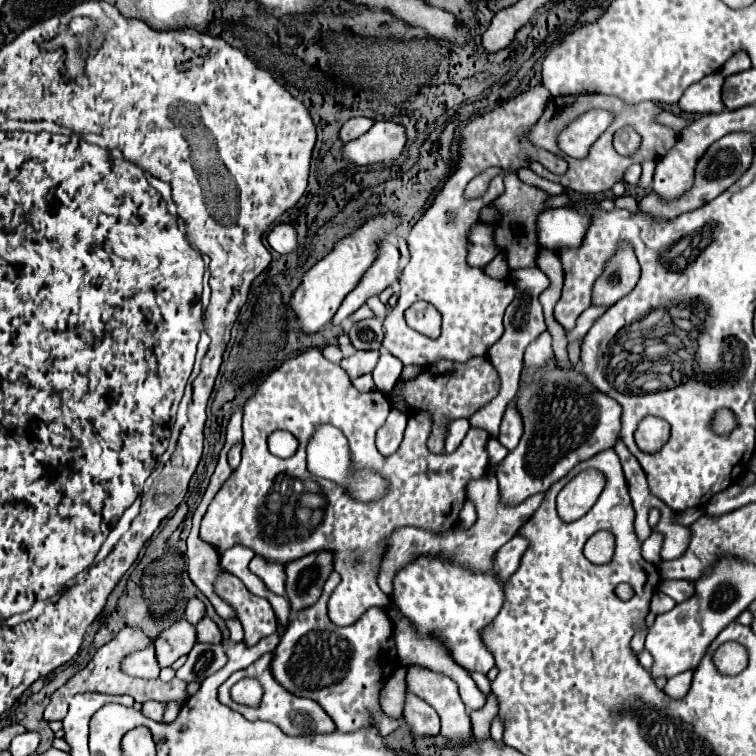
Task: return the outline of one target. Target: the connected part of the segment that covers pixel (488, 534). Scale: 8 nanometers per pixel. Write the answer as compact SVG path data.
M488 474L480 480L469 482L466 497L474 502L476 512L478 512L478 520L470 530L462 530L460 526L456 526L442 536L442 534L432 534L432 532L426 532L420 528L400 528L398 532L392 534L392 538L390 538L392 544L390 544L388 552L384 554L384 562L380 566L380 576L378 576L378 584L384 594L392 596L392 580L394 580L396 572L400 572L400 568L404 568L404 564L410 564L420 554L444 556L444 560L460 560L460 564L468 564L468 568L472 568L472 572L490 572L492 554L500 546L504 546L510 538L516 536L520 526L538 510L544 494L530 496L528 500L524 500L524 504L516 504L516 506L500 504L500 492L498 492L496 478L492 474Z

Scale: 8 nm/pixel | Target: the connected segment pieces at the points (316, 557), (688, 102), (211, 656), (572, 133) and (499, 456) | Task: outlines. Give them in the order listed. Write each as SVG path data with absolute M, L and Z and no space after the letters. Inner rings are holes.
M314 552L304 556L304 560L294 560L286 566L286 596L292 614L316 604L324 582L334 570L332 558L332 552Z
M720 72L704 76L704 80L692 84L684 96L680 98L678 106L682 112L692 114L708 114L708 112L722 112L726 106L722 104L722 84L724 76Z
M198 642L190 654L186 664L176 672L176 676L184 682L202 682L210 674L218 672L226 664L228 656L224 644L202 644Z
M592 110L578 116L568 128L562 130L558 146L572 158L584 158L596 138L612 124L612 114L604 110Z
M490 438L488 444L486 444L486 450L488 452L489 463L491 465L499 464L508 454L508 450L496 440L496 438Z

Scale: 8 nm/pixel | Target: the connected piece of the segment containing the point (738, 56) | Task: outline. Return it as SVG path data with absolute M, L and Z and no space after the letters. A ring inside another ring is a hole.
M736 52L724 66L722 66L722 74L724 76L732 76L736 72L742 72L742 70L748 70L750 68L750 58L746 52Z

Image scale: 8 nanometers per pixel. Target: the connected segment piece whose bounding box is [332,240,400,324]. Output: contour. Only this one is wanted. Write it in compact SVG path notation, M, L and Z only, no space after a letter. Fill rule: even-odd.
M382 240L378 260L366 272L366 276L360 280L360 284L344 298L344 302L338 308L332 322L340 324L344 318L354 314L370 296L378 296L382 290L392 286L398 280L398 270L400 270L398 262L400 262L398 248L394 244L390 244L388 240Z

